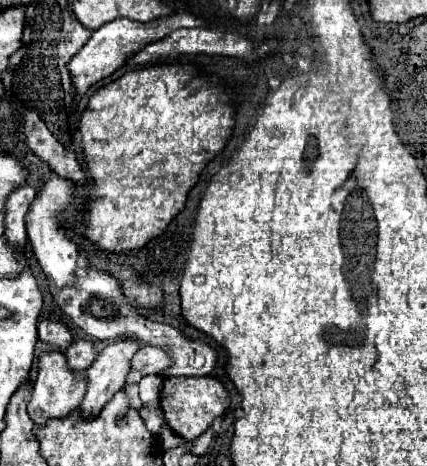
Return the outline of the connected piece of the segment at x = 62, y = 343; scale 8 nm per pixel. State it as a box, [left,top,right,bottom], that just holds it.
[37,320,71,350]

